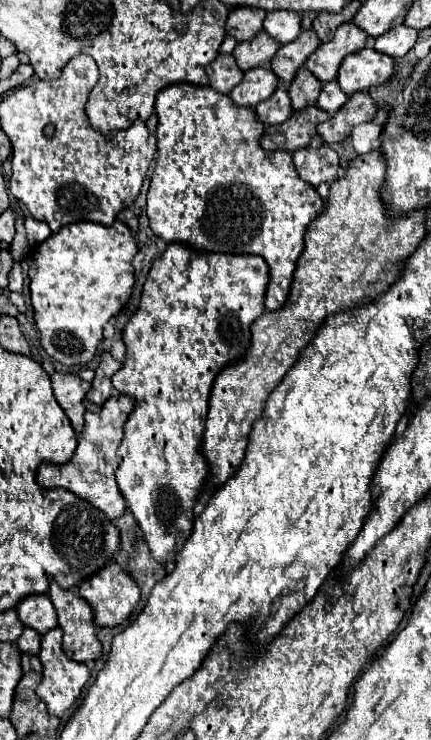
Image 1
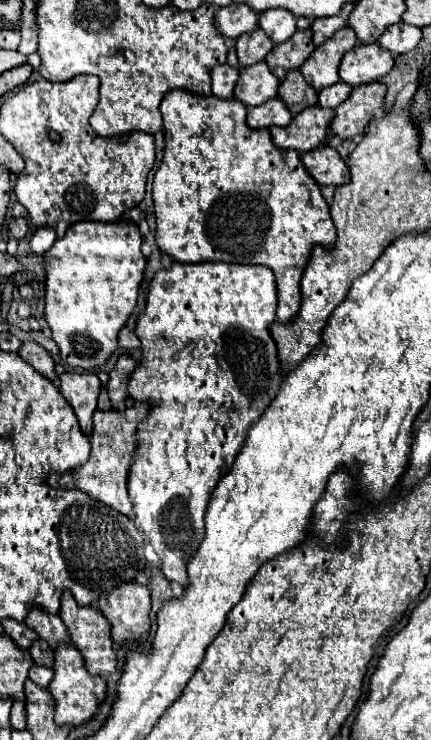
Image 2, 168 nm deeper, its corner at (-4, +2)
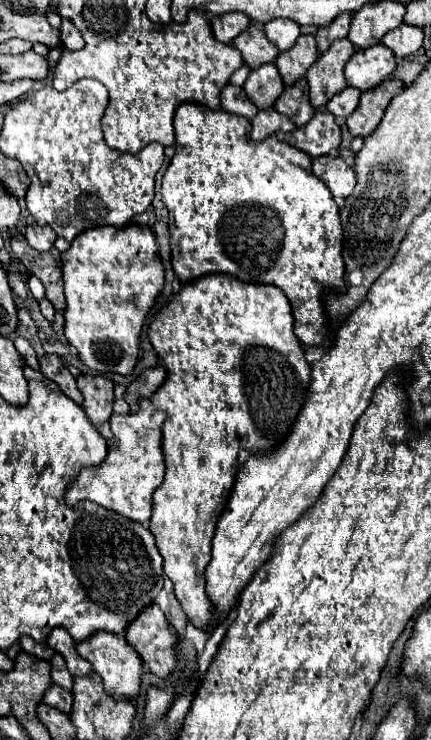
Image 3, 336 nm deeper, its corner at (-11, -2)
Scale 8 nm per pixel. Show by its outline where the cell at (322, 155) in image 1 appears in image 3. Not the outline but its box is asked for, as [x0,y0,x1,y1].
[311,155,355,197]

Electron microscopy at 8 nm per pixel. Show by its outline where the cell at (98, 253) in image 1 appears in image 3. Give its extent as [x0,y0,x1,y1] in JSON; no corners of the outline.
[61,225,165,375]

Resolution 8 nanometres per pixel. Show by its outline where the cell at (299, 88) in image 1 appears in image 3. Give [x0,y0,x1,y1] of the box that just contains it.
[275,79,315,127]

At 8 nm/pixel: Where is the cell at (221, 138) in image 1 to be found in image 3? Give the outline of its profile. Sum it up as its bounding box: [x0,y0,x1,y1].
[161,103,345,345]

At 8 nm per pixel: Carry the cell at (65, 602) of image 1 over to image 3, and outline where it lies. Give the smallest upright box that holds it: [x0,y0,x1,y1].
[75,631,143,699]

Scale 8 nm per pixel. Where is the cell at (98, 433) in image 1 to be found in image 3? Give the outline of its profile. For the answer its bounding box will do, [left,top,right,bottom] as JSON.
[65,399,165,523]

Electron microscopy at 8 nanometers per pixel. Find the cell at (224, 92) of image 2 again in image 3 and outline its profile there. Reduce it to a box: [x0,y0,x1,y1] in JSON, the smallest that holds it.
[221,83,259,119]

